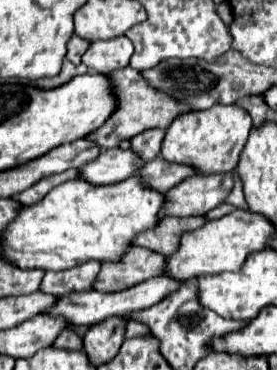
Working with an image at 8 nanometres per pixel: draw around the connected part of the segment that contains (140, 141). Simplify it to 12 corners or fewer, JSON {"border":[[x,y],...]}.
{"border":[[147,129],[131,139],[131,149],[151,161],[161,151],[165,129]]}

